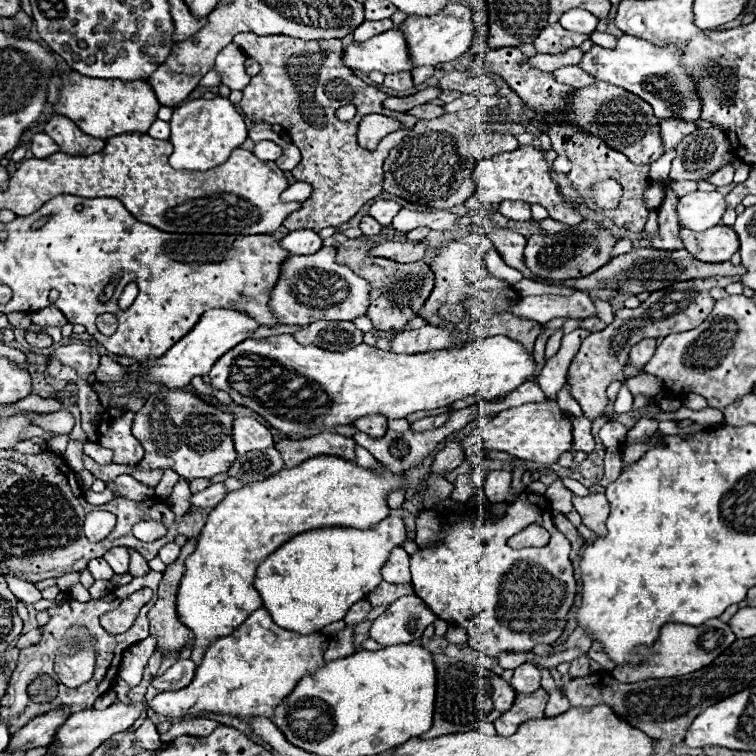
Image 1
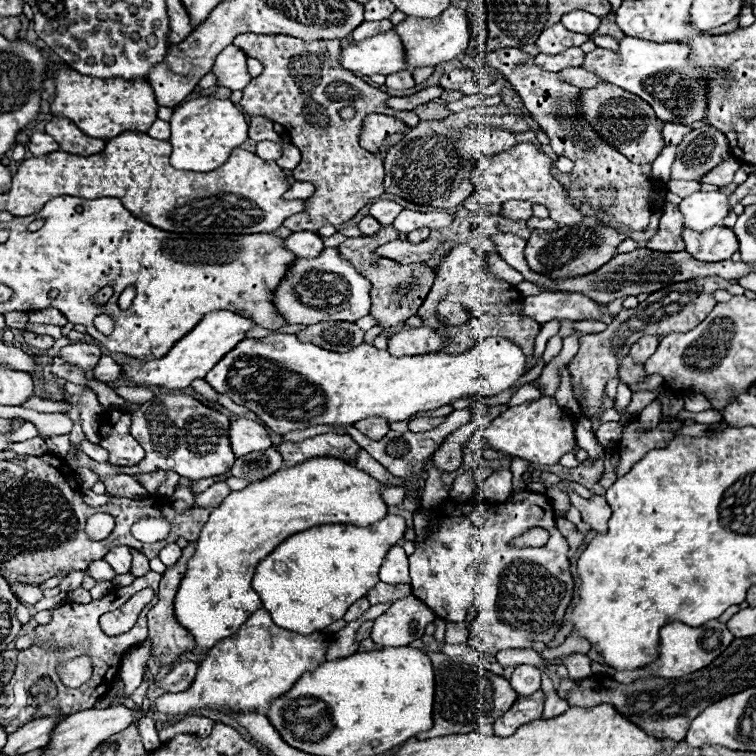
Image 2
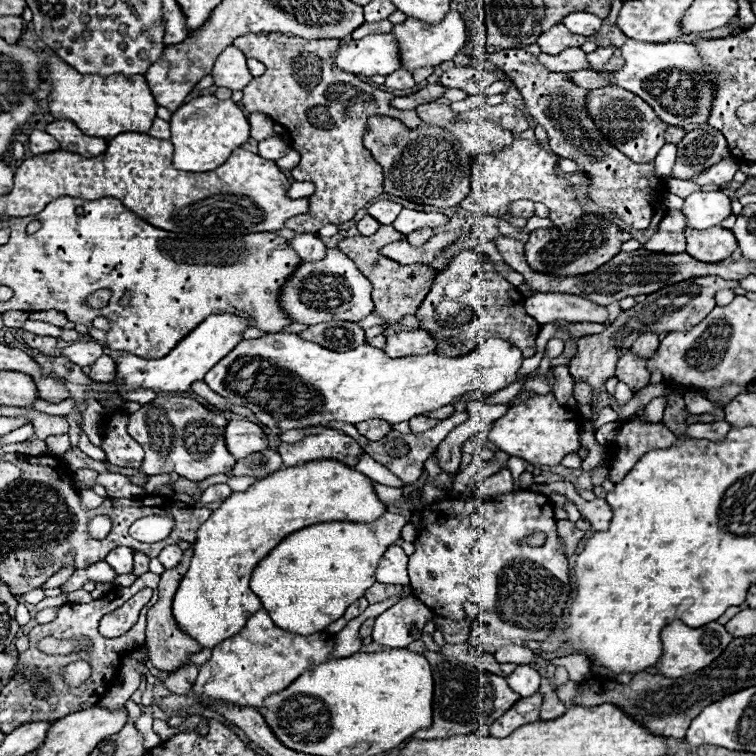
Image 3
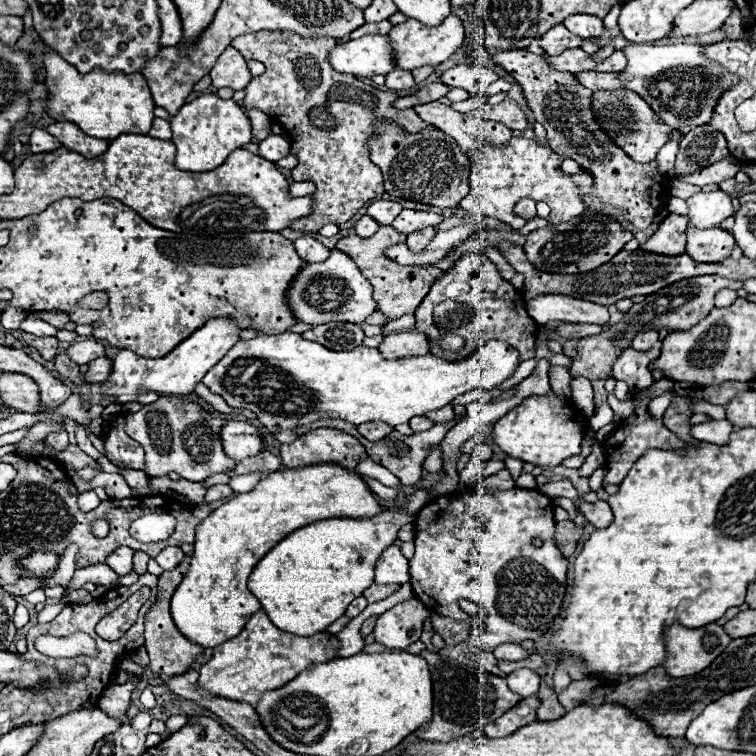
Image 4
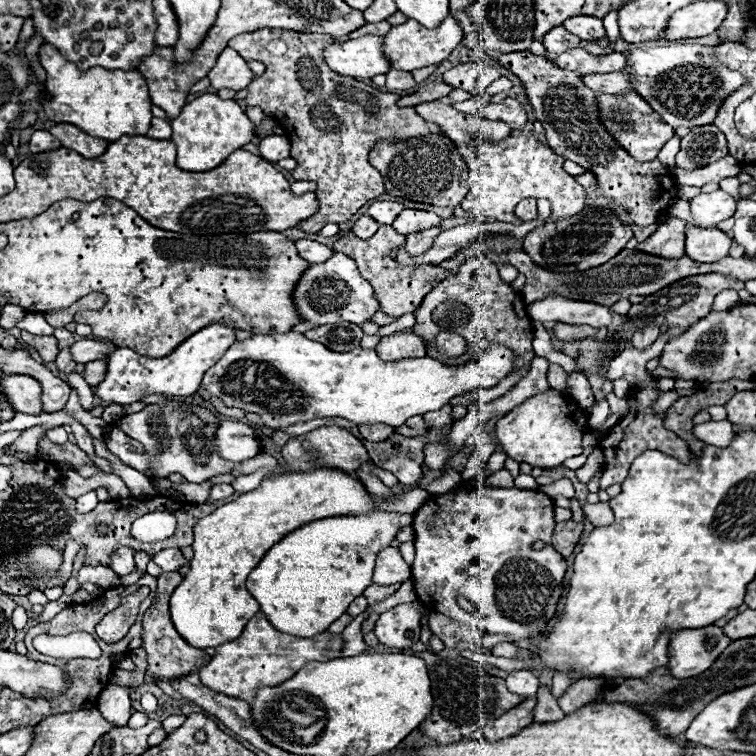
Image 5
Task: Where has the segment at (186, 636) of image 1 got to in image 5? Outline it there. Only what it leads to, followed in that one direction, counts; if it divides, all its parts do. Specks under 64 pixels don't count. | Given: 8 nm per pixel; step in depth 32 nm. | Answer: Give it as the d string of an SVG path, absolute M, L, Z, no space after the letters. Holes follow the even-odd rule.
M182 566L180 570L176 572L162 572L158 576L158 592L156 592L156 598L152 602L152 606L148 608L148 612L144 614L144 620L142 620L142 626L144 626L144 632L142 632L142 648L146 650L148 654L148 672L152 674L152 678L156 680L174 680L178 676L186 676L190 672L196 672L198 668L202 668L210 658L206 656L206 652L202 648L196 648L196 646L190 646L174 628L172 620L170 620L170 610L168 610L168 600L172 596L172 592L176 590L176 586L182 582L184 578L184 572L188 570L188 566Z

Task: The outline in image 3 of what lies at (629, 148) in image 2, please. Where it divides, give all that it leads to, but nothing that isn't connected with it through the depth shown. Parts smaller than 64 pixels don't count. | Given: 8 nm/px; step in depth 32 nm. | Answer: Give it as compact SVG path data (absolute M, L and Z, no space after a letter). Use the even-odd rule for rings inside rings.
M606 86L606 88L596 88L590 90L586 96L586 112L594 120L596 128L614 144L622 154L626 154L630 160L644 164L644 162L654 162L656 154L660 148L666 144L664 140L664 130L666 124L658 120L654 110L638 96L632 92L626 92L624 88L618 86Z

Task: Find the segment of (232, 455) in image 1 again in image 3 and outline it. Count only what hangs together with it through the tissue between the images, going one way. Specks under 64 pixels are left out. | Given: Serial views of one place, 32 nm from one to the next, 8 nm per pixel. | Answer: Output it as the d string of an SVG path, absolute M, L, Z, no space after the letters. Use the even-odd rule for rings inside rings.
M160 392L152 402L130 414L128 434L146 450L146 460L140 468L144 474L174 470L192 482L200 482L214 474L226 474L236 464L230 452L226 452L226 440L222 440L226 424L228 420L220 412L208 410L188 396Z

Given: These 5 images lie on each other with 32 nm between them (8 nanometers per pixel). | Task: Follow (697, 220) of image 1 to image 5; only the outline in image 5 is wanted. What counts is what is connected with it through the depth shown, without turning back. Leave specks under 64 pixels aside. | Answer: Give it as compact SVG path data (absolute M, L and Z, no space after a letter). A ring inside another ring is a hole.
M716 190L710 194L698 194L690 202L690 214L696 226L700 228L712 228L718 222L734 216L736 202L728 192Z

